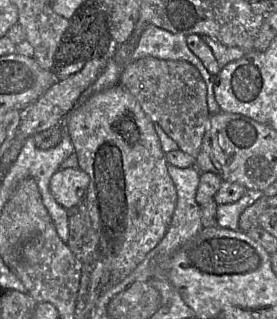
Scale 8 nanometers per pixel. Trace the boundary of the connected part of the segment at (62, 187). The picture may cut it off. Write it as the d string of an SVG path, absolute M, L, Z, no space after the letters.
M80 168L59 169L50 180L50 192L65 209L73 208L84 201L90 178Z

